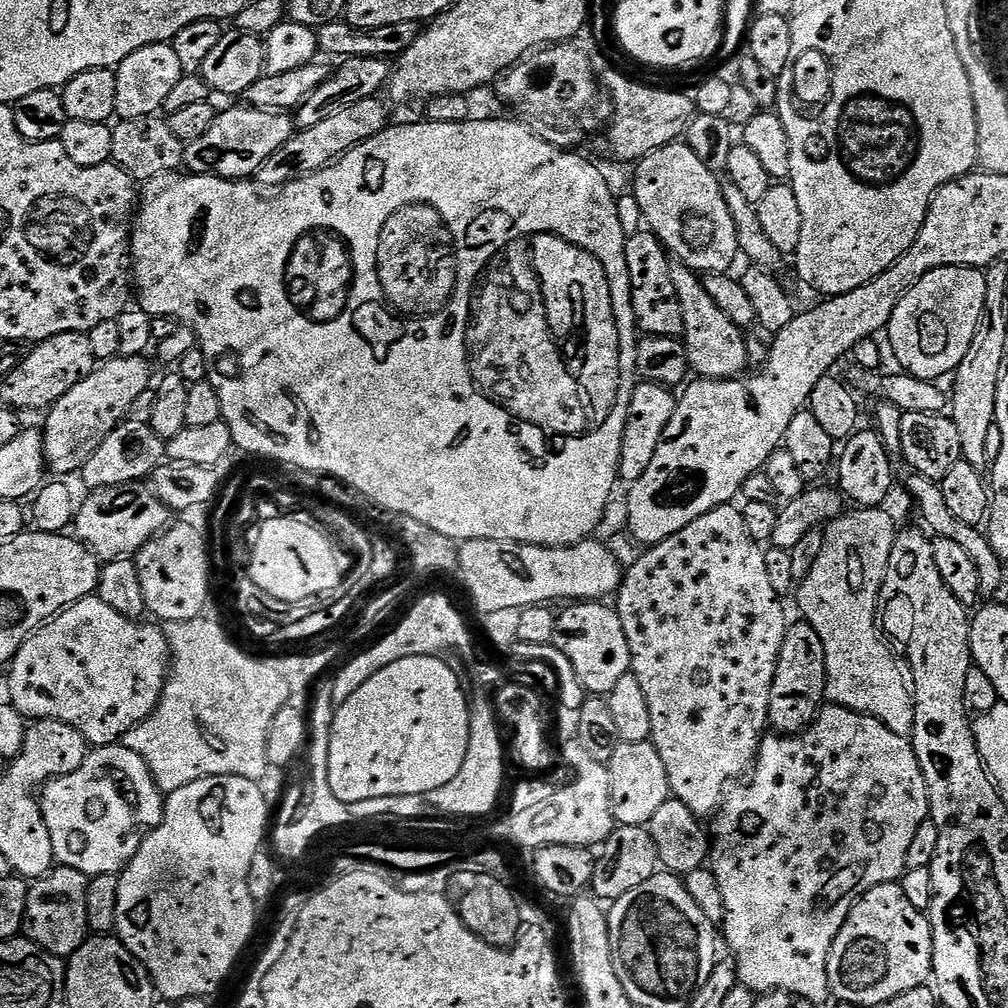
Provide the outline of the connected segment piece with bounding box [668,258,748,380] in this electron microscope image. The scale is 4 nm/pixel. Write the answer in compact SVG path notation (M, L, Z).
M669 259L670 278L674 278L674 290L678 294L678 302L682 306L682 318L684 319L684 335L682 337L686 346L686 354L691 371L697 377L707 378L710 380L731 380L743 373L744 368L748 364L748 344L744 341L745 333L734 322L730 322L730 318L726 318L726 314L718 308L714 298L710 298L710 294L706 294L706 286L703 279L691 268L678 259Z

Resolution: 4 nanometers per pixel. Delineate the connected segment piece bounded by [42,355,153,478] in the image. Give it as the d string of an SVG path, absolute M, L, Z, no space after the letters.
M122 356L115 360L103 361L95 370L86 377L74 390L66 390L58 402L47 409L48 421L42 424L42 435L44 438L44 458L49 469L56 471L55 475L60 478L68 478L71 472L79 473L84 463L102 446L102 442L117 426L129 419L134 402L142 390L146 390L153 383L152 368L147 364L144 356Z

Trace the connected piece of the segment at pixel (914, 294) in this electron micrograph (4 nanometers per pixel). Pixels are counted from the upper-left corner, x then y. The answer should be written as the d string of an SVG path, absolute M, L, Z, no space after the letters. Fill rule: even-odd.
M939 268L930 270L898 302L886 329L886 337L900 352L916 348L914 375L939 381L939 376L955 373L966 358L974 330L982 318L986 298L986 278L979 268Z

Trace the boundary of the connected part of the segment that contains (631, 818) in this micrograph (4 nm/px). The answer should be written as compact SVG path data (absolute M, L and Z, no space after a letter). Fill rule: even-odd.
M651 742L617 743L614 754L606 761L610 774L610 810L617 825L646 826L650 818L670 798L666 766Z

